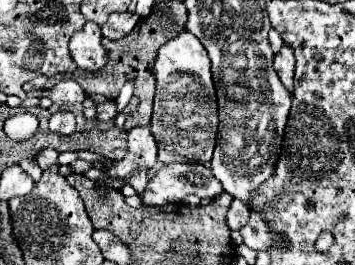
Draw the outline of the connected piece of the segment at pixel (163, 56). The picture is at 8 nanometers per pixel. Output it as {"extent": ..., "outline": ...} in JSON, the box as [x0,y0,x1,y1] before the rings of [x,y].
{"extent":[151,30,217,164],"outline":[[[179,30],[169,42],[159,48],[153,66],[157,80],[151,132],[159,144],[159,160],[171,162],[199,162],[207,164],[213,156],[217,136],[217,98],[209,70],[209,56],[199,38],[189,30]]]}

